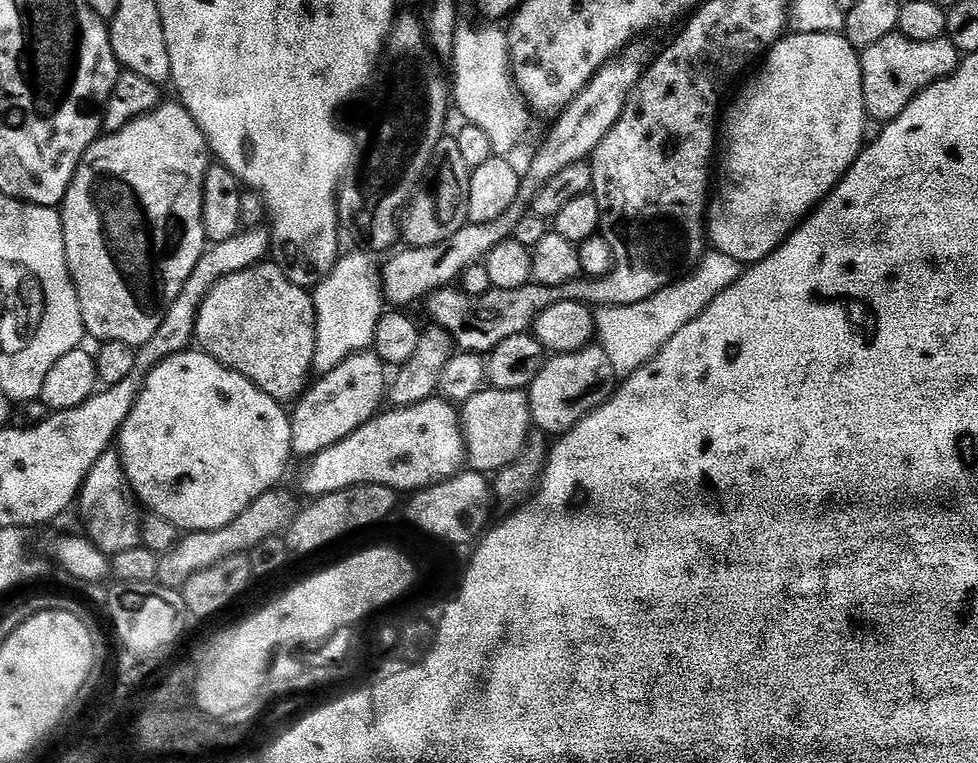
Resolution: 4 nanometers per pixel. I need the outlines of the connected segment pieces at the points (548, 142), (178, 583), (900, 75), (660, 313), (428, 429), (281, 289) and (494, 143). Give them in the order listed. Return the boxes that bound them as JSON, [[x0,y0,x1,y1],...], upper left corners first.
[[382,43,654,310],[156,490,285,589],[860,34,962,122],[595,250,742,378],[300,398,465,498],[195,262,316,402],[450,26,534,154]]

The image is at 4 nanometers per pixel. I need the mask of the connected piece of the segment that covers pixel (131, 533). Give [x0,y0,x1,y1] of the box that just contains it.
[78,450,142,558]

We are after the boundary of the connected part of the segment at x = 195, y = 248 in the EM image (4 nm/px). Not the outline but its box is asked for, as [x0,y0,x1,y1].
[58,102,210,349]

